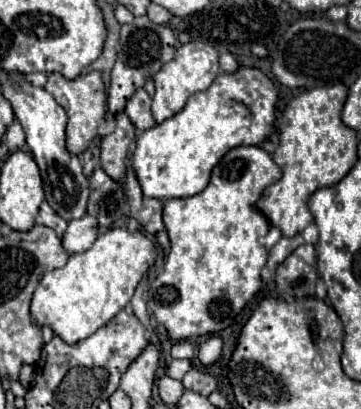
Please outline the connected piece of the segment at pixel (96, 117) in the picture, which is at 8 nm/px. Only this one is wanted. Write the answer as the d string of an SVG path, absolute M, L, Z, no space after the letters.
M88 72L78 76L76 80L68 80L62 74L48 74L48 82L44 86L54 100L68 110L68 126L66 126L66 146L72 154L80 154L88 148L88 144L98 136L98 124L106 116L106 88L100 72Z

